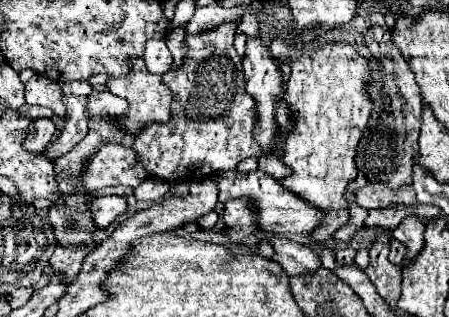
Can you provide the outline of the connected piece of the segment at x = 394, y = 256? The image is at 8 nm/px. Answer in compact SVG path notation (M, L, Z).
M391 240L391 252L389 252L389 262L393 264L401 264L403 262L403 256L405 256L405 246L399 242L399 240Z

